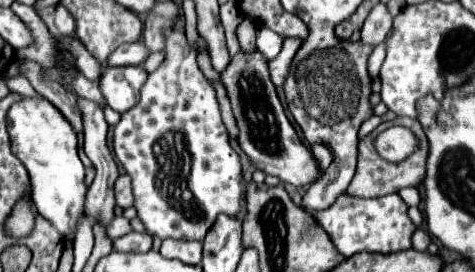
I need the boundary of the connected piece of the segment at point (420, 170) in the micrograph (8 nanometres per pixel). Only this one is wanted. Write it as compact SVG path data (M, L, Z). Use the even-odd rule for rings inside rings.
M397 116L393 122L383 122L371 134L367 134L361 140L359 158L357 158L357 170L355 170L355 176L353 176L351 184L349 184L349 188L347 188L347 194L355 194L355 196L361 196L361 198L375 198L375 196L385 196L385 194L391 194L391 192L399 192L403 186L421 186L423 178L425 178L427 156L429 156L429 142L427 142L427 136L425 136L419 120L407 118L407 116ZM391 124L411 128L419 138L419 150L413 156L409 156L405 162L399 162L399 164L391 164L391 162L385 162L383 158L379 158L379 154L377 154L377 150L373 146L373 140L377 138L377 134L387 130L387 126L391 126Z

